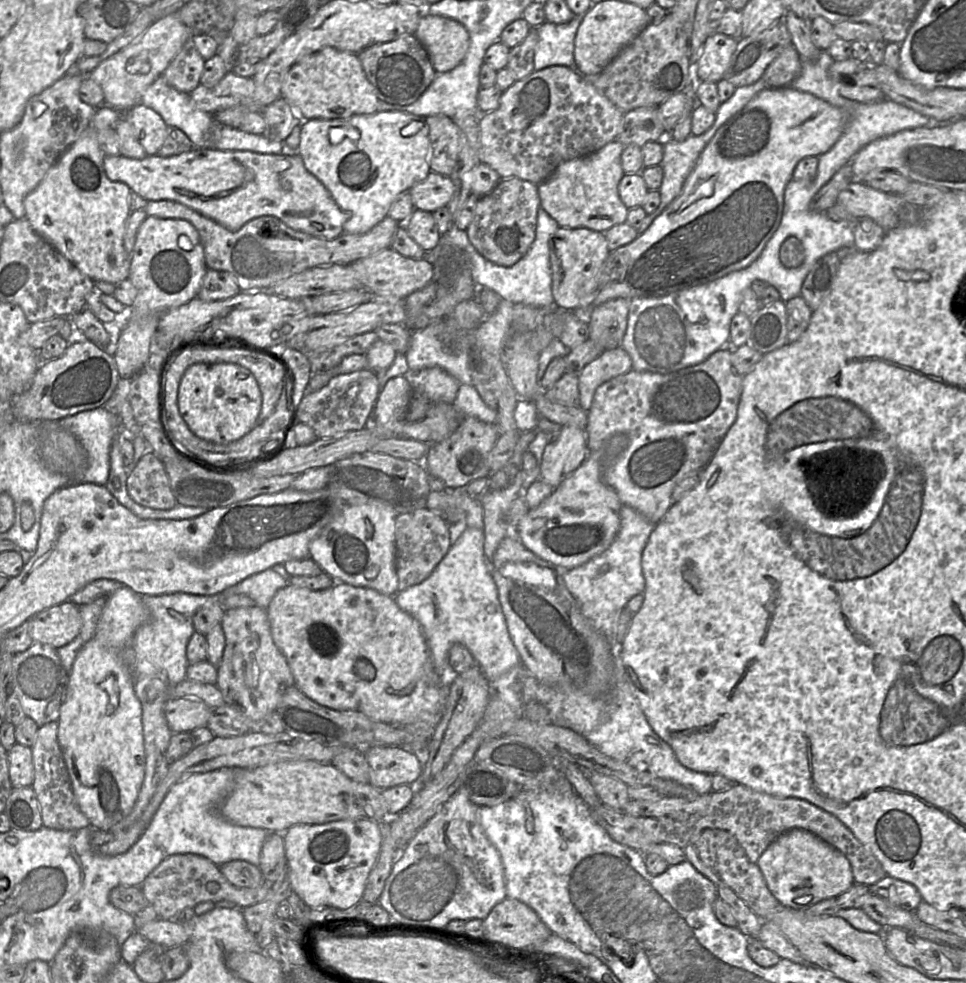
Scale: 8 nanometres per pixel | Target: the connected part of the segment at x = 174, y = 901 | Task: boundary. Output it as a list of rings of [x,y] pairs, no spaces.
[[[174,854],[165,858],[141,885],[147,902],[155,909],[158,919],[173,920],[175,915],[187,907],[201,902],[227,900],[240,908],[254,905],[268,893],[268,883],[256,888],[240,888],[232,885],[220,872],[219,867],[209,859],[196,854]]]

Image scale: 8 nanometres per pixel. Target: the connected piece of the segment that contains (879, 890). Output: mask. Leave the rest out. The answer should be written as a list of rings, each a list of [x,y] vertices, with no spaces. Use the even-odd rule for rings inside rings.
[[[888,875],[870,885],[869,890],[872,895],[886,898],[893,905],[906,911],[915,911],[922,902],[921,894],[913,884]]]

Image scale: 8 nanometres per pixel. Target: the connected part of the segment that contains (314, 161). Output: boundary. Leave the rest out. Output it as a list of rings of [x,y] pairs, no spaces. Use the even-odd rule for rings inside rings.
[[[377,111],[373,114],[359,114],[347,118],[336,119],[306,119],[301,118],[304,126],[302,127],[300,135],[300,143],[298,147],[298,154],[303,159],[306,169],[313,174],[329,191],[335,202],[346,214],[346,221],[343,225],[343,231],[347,234],[363,234],[372,229],[375,225],[387,217],[389,208],[396,197],[403,193],[409,192],[415,184],[426,179],[431,169],[429,166],[429,155],[431,152],[431,141],[429,136],[429,126],[425,120],[426,117],[403,111]]]

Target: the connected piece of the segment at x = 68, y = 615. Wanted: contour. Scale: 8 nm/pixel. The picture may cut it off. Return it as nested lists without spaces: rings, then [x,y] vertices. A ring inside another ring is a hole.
[[[71,600],[33,615],[28,622],[33,641],[55,649],[70,643],[80,633],[83,625],[79,606]]]

